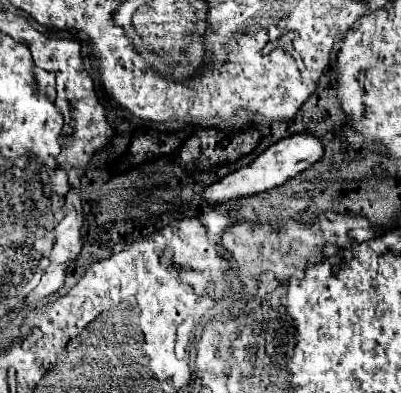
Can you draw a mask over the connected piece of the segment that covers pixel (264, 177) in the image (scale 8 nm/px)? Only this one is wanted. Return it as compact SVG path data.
M300 132L300 134L292 134L276 144L272 144L270 148L266 148L250 166L244 166L232 174L228 174L226 178L214 182L212 186L208 186L202 196L206 196L206 202L210 204L218 204L230 198L240 198L240 196L250 196L250 194L258 194L258 192L266 192L270 188L276 188L280 184L284 184L286 180L294 178L296 174L300 174L302 170L310 168L312 164L316 164L324 154L324 146L322 142L310 134L310 132Z

